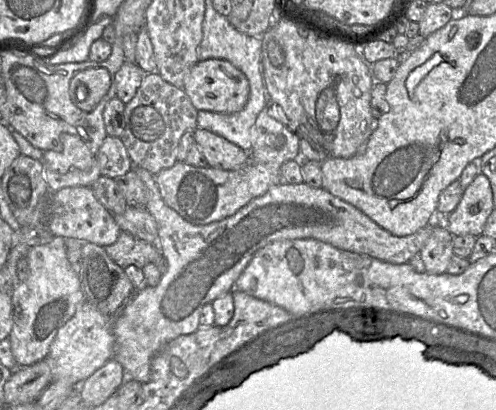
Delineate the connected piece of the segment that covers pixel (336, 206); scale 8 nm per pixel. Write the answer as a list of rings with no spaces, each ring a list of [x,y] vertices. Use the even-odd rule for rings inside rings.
[[[141,167],[132,169],[148,190],[146,209],[157,222],[157,245],[168,261],[168,270],[158,285],[136,291],[113,321],[112,358],[122,365],[127,378],[133,378],[142,384],[150,379],[152,358],[170,341],[198,330],[204,305],[231,292],[253,255],[267,244],[278,240],[312,238],[339,249],[366,254],[393,264],[403,264],[421,251],[441,219],[437,215],[417,232],[396,236],[324,188],[314,188],[304,182],[280,182],[235,214],[207,225],[195,225],[164,202],[155,175]]]

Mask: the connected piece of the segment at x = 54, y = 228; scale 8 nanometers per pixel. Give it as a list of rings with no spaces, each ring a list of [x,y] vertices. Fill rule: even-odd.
[[[73,186],[49,193],[49,209],[46,228],[54,235],[76,238],[100,245],[112,245],[121,233],[114,215],[96,198],[92,187]]]

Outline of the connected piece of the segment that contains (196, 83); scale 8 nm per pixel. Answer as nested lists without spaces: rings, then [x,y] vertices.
[[[224,59],[198,61],[184,78],[184,92],[198,111],[232,114],[241,111],[249,98],[250,86],[245,74]]]

